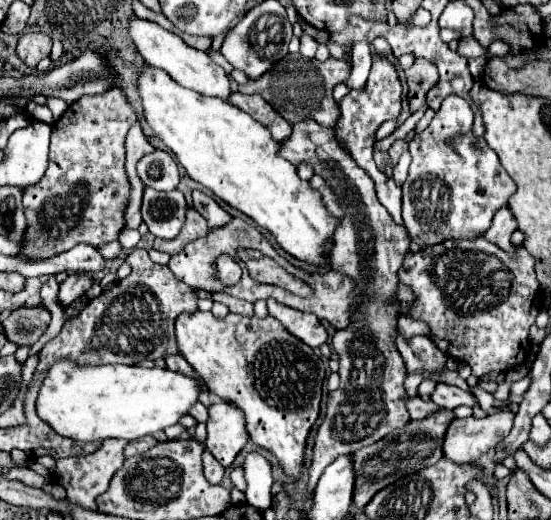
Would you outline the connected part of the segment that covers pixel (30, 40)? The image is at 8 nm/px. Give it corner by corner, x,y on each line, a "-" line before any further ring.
25,32
19,36
17,42
17,56
29,66
35,68
39,64
39,60
43,60
45,56
49,56
51,52
51,38
47,34
39,34
39,32

